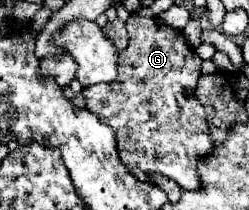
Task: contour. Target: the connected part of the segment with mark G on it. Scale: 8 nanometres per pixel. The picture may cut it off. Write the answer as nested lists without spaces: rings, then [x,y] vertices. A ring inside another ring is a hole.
[[[130,16],[128,18],[128,46],[120,54],[120,80],[116,84],[96,84],[92,88],[84,88],[86,108],[100,116],[100,120],[114,128],[116,148],[120,160],[126,168],[140,168],[142,172],[160,172],[170,180],[178,182],[188,192],[202,190],[202,182],[198,176],[198,162],[208,158],[216,144],[210,138],[206,108],[200,104],[196,96],[196,84],[202,76],[200,72],[200,56],[186,44],[182,30],[162,24],[158,18],[146,16]]]

